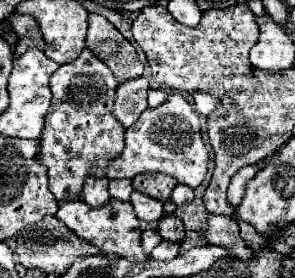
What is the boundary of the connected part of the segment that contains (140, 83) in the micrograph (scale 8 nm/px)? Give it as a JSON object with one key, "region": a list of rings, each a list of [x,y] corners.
{"region":[[[144,76],[130,78],[128,82],[120,84],[116,90],[116,106],[114,112],[122,126],[132,126],[136,118],[148,108],[146,96],[148,96],[148,80]]]}

